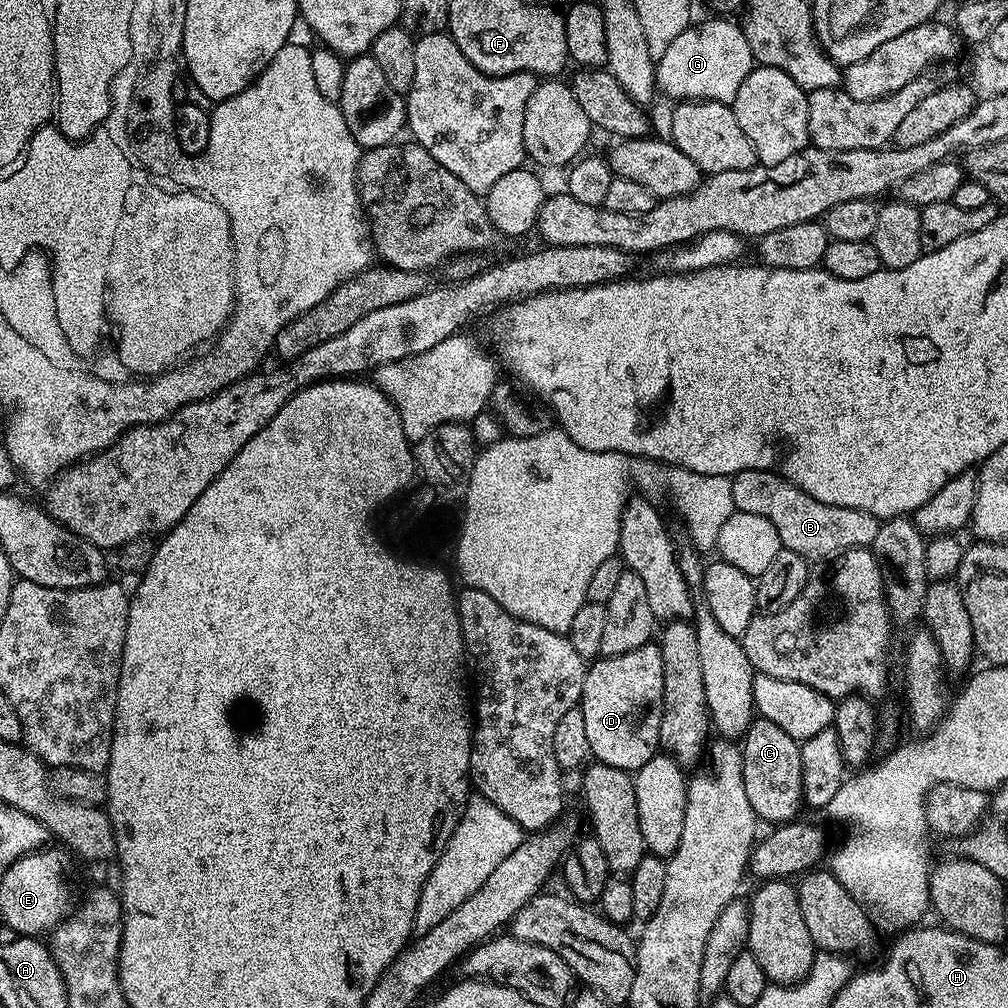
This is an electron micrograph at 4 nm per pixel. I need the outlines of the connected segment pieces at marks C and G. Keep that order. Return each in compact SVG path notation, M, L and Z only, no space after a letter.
M753 719L750 727L744 731L742 778L746 786L746 798L750 798L750 806L757 818L769 820L777 826L797 819L796 811L802 808L804 799L800 746L801 741L790 738L786 730L769 720Z
M732 18L712 19L716 20L697 23L678 34L666 54L656 61L656 87L663 95L673 96L673 101L713 100L731 105L752 72L754 61L743 27Z

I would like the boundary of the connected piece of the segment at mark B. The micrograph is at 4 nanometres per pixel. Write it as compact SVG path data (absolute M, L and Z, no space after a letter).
M742 470L731 477L734 490L734 506L737 512L758 514L771 522L778 530L781 545L794 554L802 554L809 562L824 562L851 548L871 549L882 521L866 510L854 510L846 506L830 506L810 498L806 490L794 486L776 472L766 470Z

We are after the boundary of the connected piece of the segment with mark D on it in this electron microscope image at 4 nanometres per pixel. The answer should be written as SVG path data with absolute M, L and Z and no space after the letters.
M649 642L617 656L601 655L587 665L588 673L582 682L582 694L578 707L586 721L586 738L590 741L592 756L601 764L617 767L618 770L634 774L650 758L658 755L660 727L662 726L662 650L659 643Z

